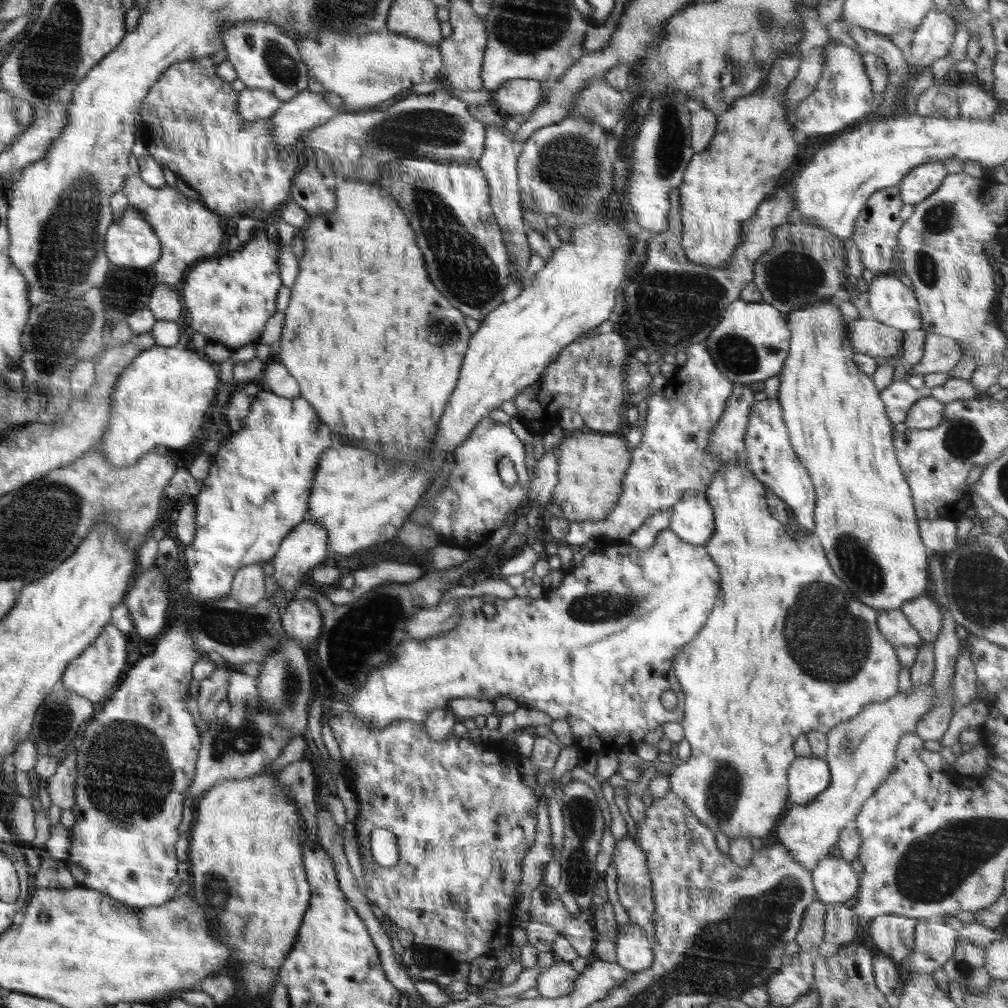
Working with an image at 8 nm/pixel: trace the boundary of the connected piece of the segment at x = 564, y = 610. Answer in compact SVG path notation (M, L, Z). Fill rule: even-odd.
M669 528L662 530L655 538L653 545L646 550L638 550L631 544L624 543L620 546L606 547L602 552L591 552L582 560L582 566L574 567L566 573L564 580L558 587L548 588L542 598L531 599L513 597L504 599L496 596L482 595L479 597L466 597L461 601L461 619L454 630L443 632L440 636L428 640L407 639L391 651L391 659L385 662L378 670L368 672L366 684L360 690L349 697L344 704L348 712L362 719L373 729L383 729L394 721L408 719L414 722L424 721L432 710L442 708L446 711L449 708L448 702L454 698L479 698L495 702L500 696L508 696L518 703L518 707L541 711L553 719L563 719L568 722L571 728L571 735L574 736L576 747L580 752L588 753L614 753L626 752L629 749L635 750L646 734L660 729L665 722L681 722L684 717L684 695L680 683L673 671L673 656L681 646L688 644L698 634L698 631L705 625L709 614L717 603L721 587L720 572L716 564L711 561L711 556L704 545L694 546L684 542L675 532ZM490 604L494 606L496 613L492 619L486 617L482 612L482 606ZM664 692L674 692L677 696L677 704L674 710L666 710L662 706L660 696Z

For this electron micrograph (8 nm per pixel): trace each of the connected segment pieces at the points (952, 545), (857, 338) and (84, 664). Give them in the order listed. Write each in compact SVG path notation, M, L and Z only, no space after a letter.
M948 518L919 520L920 536L924 546L931 552L953 551L962 540L957 535L958 530L956 521Z
M869 315L860 316L856 321L848 319L847 331L856 353L894 358L903 348L903 331L881 323Z
M108 625L80 656L71 660L60 683L70 692L87 698L93 703L102 702L108 696L108 692L114 688L114 684L120 680L122 676L120 670L126 666L124 660L126 660L126 638L121 630Z

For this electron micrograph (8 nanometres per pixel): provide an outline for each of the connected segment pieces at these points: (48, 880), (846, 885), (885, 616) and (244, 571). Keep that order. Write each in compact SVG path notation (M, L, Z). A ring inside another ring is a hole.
M43 856L40 868L31 878L33 888L71 889L77 886L75 878L70 874L65 861Z
M826 855L811 870L818 900L823 903L845 903L856 894L861 875L854 873L851 863L841 856Z
M901 609L879 611L877 627L893 647L922 644L919 632L908 622Z
M260 563L250 564L236 572L229 596L237 600L243 607L254 606L265 598L264 582L264 572Z

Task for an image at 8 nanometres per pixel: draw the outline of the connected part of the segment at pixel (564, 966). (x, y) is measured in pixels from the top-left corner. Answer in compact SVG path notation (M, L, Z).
M564 961L561 964L550 966L546 972L538 976L536 989L540 997L558 998L574 991L574 983L578 979L578 972L571 963Z

